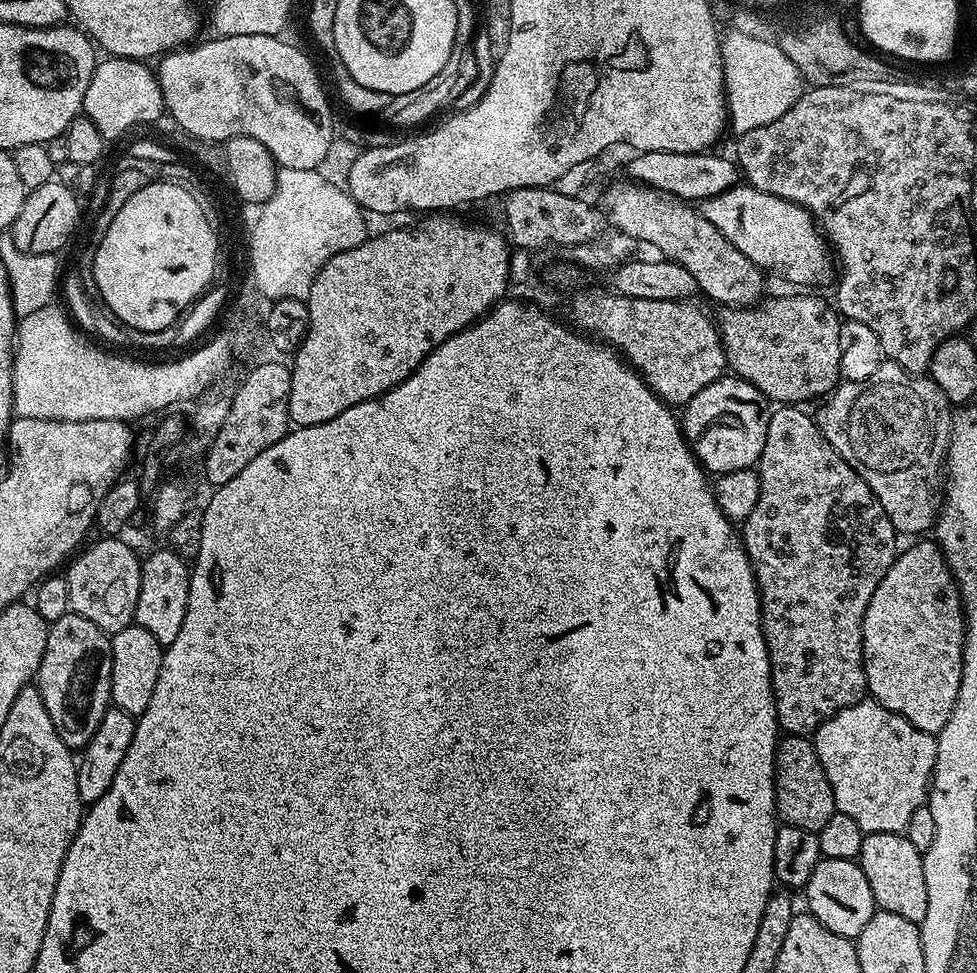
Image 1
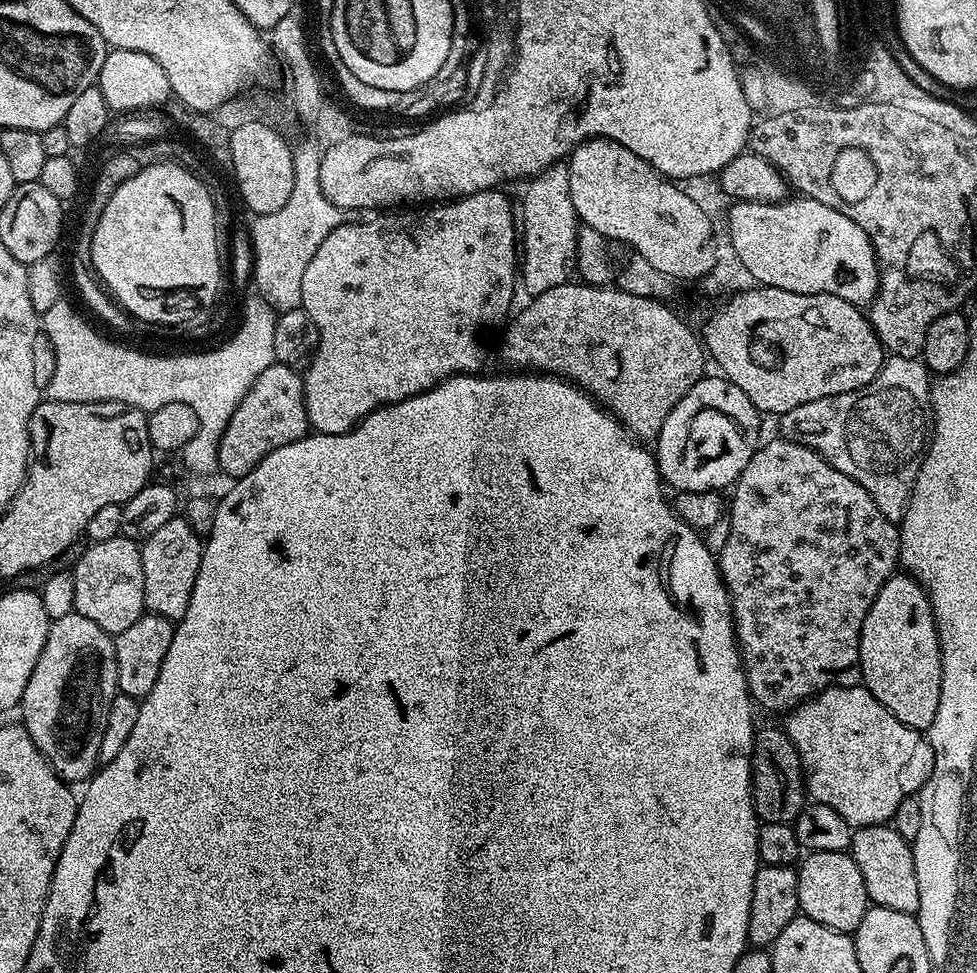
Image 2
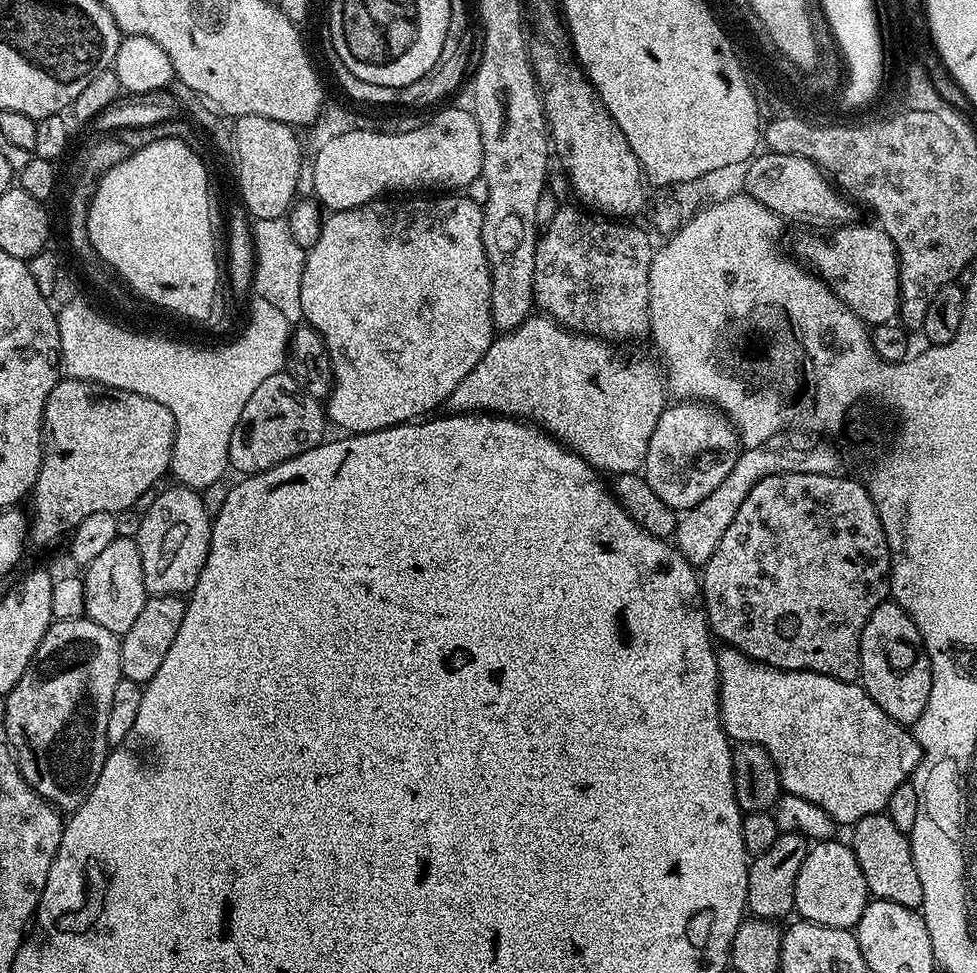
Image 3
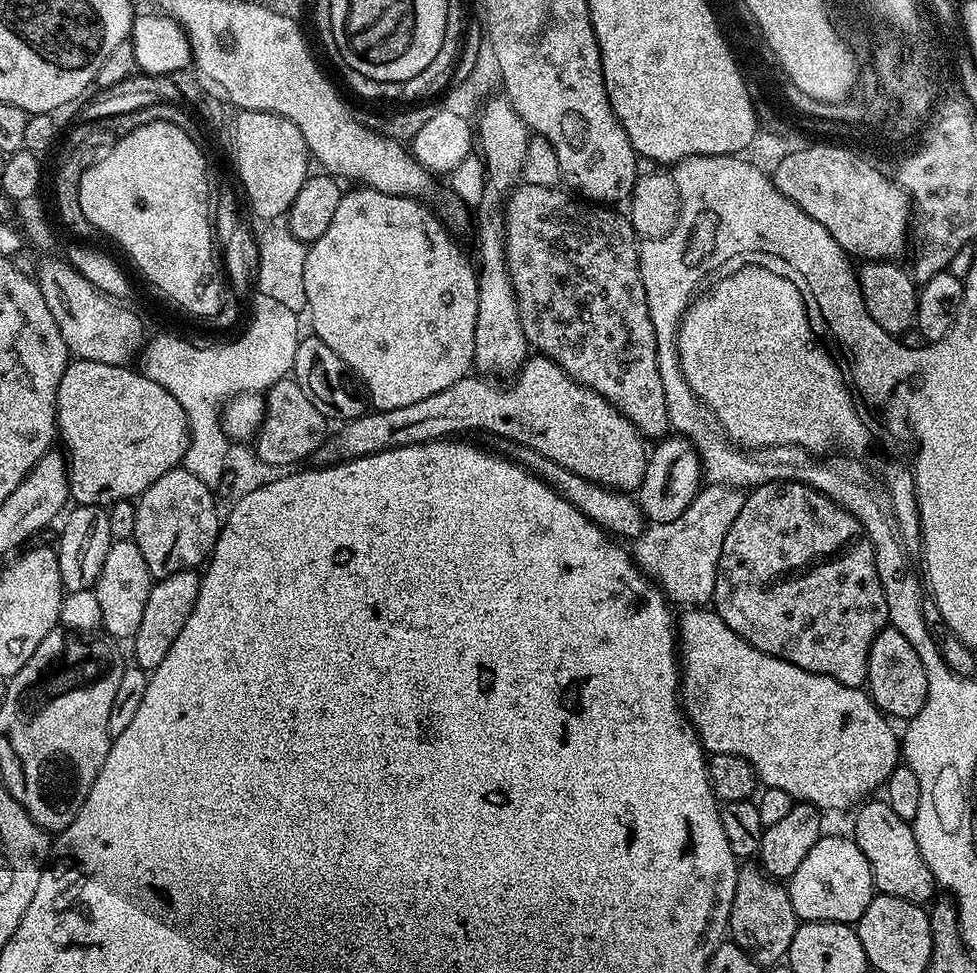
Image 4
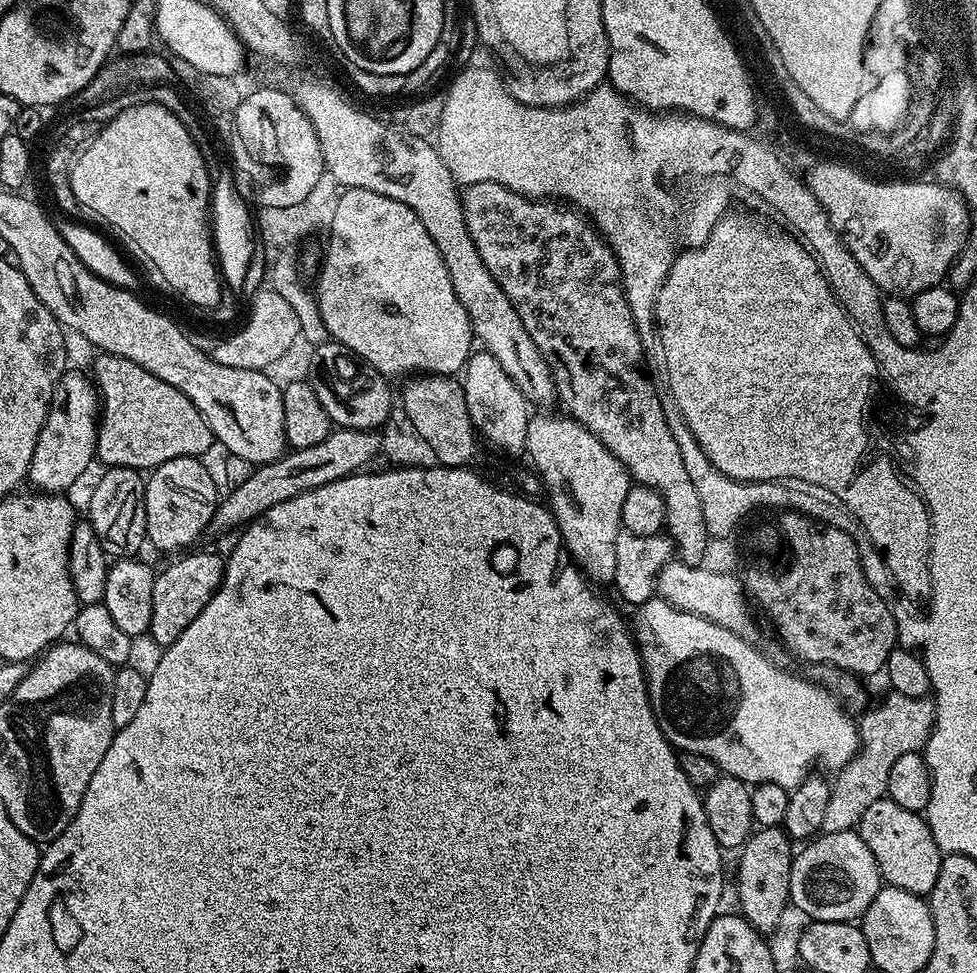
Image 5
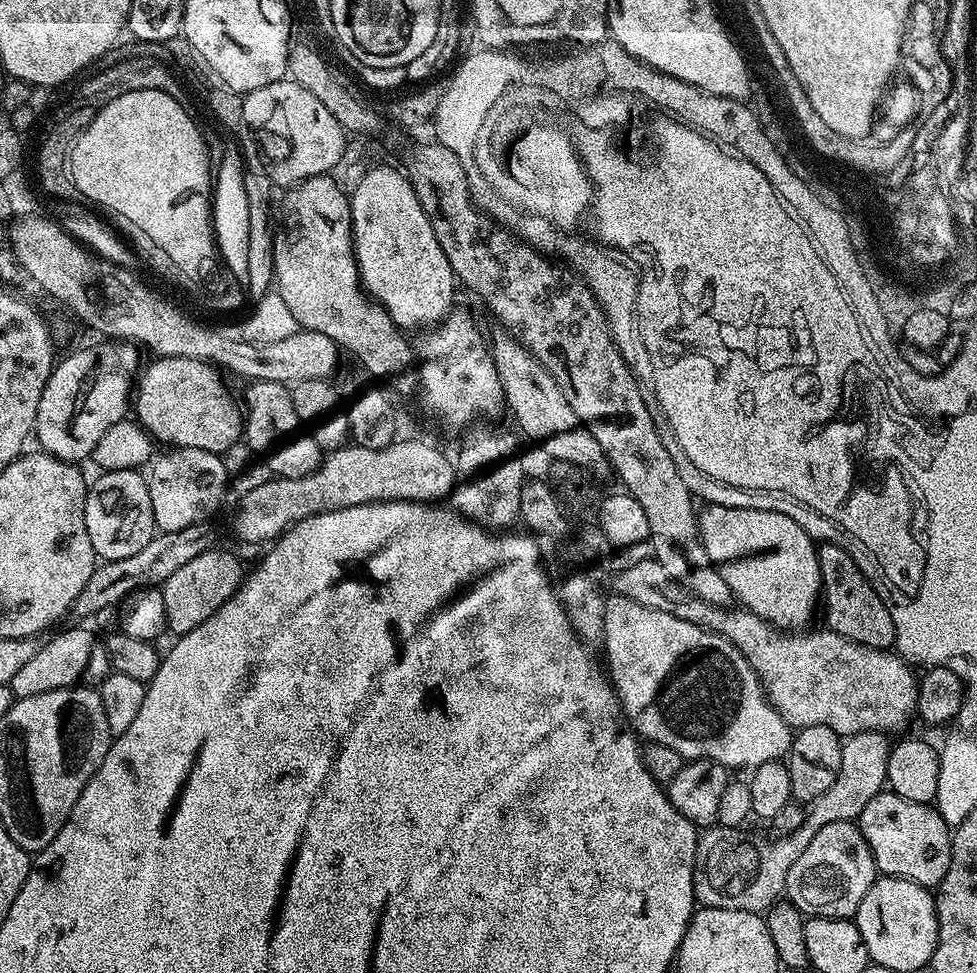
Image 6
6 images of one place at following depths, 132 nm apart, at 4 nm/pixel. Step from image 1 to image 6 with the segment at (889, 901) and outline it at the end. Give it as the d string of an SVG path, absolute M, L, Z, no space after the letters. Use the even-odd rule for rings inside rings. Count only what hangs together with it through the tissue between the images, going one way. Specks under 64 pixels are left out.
M885 790L866 802L858 827L872 852L877 873L906 878L929 890L946 878L952 857L953 829L932 804L906 802L906 798L898 798L898 794Z

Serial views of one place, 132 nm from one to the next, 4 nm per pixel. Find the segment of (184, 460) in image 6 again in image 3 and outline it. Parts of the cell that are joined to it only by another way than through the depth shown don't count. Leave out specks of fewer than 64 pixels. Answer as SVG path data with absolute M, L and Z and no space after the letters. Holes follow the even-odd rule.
M171 486L161 496L151 497L152 505L140 517L140 529L134 537L142 558L142 578L149 596L178 596L191 593L204 569L210 550L213 517L203 505L201 493L194 488Z

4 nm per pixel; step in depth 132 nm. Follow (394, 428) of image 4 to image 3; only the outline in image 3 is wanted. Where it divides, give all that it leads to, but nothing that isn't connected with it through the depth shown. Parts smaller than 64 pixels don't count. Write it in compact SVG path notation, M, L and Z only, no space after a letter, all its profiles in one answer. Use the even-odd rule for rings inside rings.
M533 314L522 326L493 339L478 366L458 382L446 401L447 407L452 407L449 409L456 414L483 412L537 425L601 474L640 472L646 462L646 450L650 450L654 426L658 426L658 418L662 418L670 393L661 365L655 359L632 356L624 360L616 348L619 347L599 336L585 336L583 332L564 328L551 316Z

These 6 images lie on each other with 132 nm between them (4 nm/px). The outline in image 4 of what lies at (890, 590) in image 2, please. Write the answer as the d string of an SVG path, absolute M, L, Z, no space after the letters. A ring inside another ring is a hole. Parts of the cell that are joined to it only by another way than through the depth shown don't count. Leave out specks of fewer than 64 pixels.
M883 628L870 646L866 691L885 716L897 716L901 722L907 722L918 715L928 701L928 679L922 658L918 658L918 650L910 646L906 634L902 634L897 628Z

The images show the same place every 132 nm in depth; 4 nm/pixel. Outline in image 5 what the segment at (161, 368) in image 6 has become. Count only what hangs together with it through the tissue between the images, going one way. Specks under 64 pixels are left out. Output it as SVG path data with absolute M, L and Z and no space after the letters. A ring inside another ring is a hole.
M100 354L97 357L94 383L102 401L102 419L99 421L96 434L96 456L99 463L101 460L104 466L151 470L162 462L170 462L170 458L200 458L205 455L203 452L214 448L210 426L202 418L194 402L186 398L183 390L170 386L170 382L162 382L162 378L150 374L142 366L138 366L138 362L130 362L130 358L107 354Z

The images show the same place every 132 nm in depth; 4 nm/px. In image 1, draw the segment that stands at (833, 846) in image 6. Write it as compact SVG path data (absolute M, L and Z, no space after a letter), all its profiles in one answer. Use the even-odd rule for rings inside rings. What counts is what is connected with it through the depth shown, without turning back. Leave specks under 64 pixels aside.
M822 858L818 866L814 866L814 874L810 874L810 882L806 885L808 892L807 911L822 926L834 930L834 934L855 938L870 922L870 918L878 910L874 902L874 894L870 894L870 882L866 882L866 874L862 874L856 860Z

